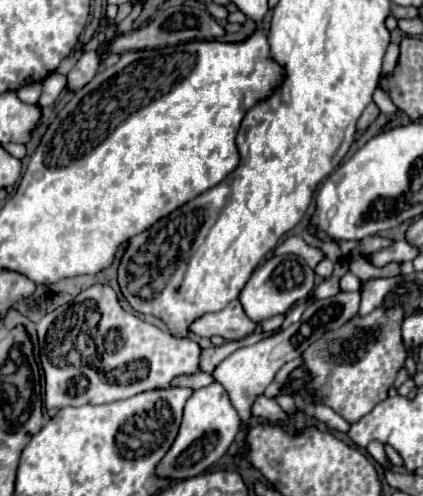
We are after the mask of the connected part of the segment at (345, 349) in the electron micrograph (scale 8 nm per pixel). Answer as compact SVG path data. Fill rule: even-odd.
M375 308L365 318L351 318L341 330L325 334L321 342L315 342L305 350L305 366L311 370L313 382L309 388L315 398L331 406L347 422L357 422L373 406L387 398L387 390L393 386L397 370L405 364L405 348L401 340L401 308Z

